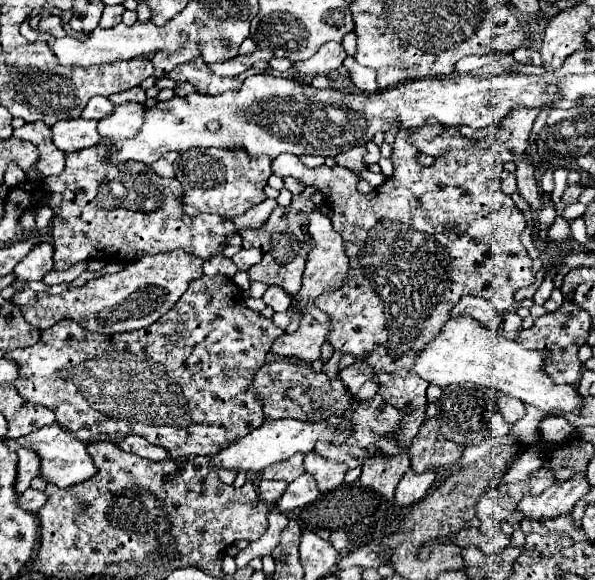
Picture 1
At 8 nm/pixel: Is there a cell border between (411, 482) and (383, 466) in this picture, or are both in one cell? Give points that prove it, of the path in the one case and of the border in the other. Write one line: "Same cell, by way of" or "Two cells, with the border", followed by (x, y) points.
Two cells, with the border (395, 500), (396, 487), (398, 486), (398, 483), (400, 483), (400, 481), (402, 480), (402, 477), (404, 477), (404, 475), (411, 468)

